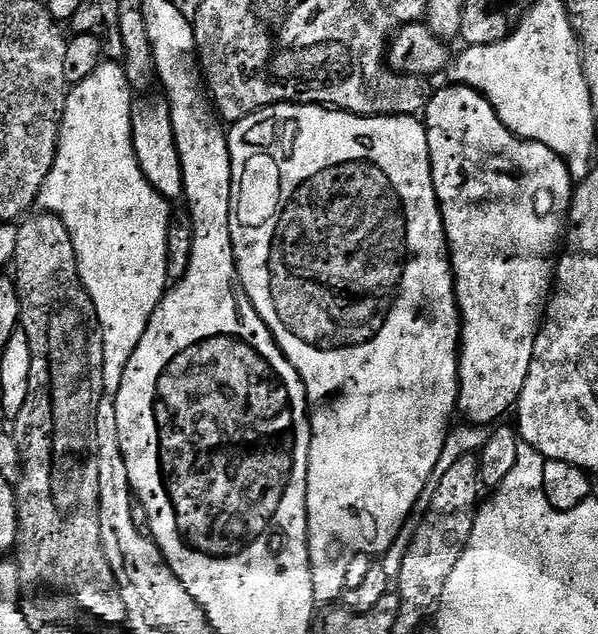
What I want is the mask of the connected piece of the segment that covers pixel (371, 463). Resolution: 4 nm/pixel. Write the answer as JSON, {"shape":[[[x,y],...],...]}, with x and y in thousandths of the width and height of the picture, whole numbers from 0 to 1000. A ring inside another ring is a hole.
{"shape":[[[478,161],[473,164],[455,164],[445,170],[430,172],[423,178],[403,185],[401,189],[390,192],[380,205],[381,219],[381,249],[385,274],[388,278],[386,306],[390,306],[390,317],[383,315],[380,322],[380,355],[383,360],[385,382],[390,391],[390,413],[395,418],[395,440],[400,443],[401,459],[416,472],[416,479],[425,486],[428,503],[435,505],[443,513],[448,525],[457,533],[457,541],[462,543],[465,552],[470,554],[472,562],[477,563],[478,576],[487,582],[497,585],[500,598],[510,604],[510,625],[517,629],[517,715],[510,719],[510,839],[517,844],[517,866],[513,875],[517,879],[517,907],[523,913],[523,943],[525,948],[535,950],[542,940],[550,940],[557,934],[557,927],[550,920],[564,909],[564,894],[575,886],[582,877],[624,877],[629,871],[637,871],[656,866],[661,853],[657,850],[664,845],[664,838],[671,833],[671,825],[696,803],[701,793],[704,774],[711,771],[712,763],[719,762],[721,752],[726,749],[724,737],[729,733],[729,726],[741,710],[744,691],[737,685],[737,678],[746,674],[753,664],[751,656],[759,655],[761,639],[754,636],[758,631],[758,577],[754,577],[754,590],[751,590],[751,543],[747,543],[747,527],[751,527],[751,511],[758,498],[734,498],[731,505],[722,505],[719,489],[734,486],[734,473],[741,467],[751,467],[751,442],[747,432],[741,426],[741,420],[747,412],[734,413],[731,410],[731,394],[727,394],[727,382],[721,372],[721,356],[711,356],[717,350],[717,338],[711,334],[716,331],[711,325],[704,325],[707,311],[717,306],[717,295],[711,287],[711,270],[707,260],[707,235],[712,232],[712,211],[709,194],[696,181],[692,183],[652,183],[639,186],[634,183],[590,183],[584,177],[559,175],[557,183],[537,183],[532,189],[523,189],[518,196],[510,196],[503,202],[500,186],[490,180],[498,175],[498,166],[490,161]]]}

